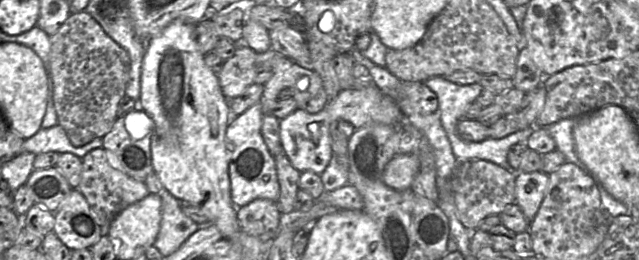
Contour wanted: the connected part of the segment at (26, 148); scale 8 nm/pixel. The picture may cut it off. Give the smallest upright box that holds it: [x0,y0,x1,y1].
[20,123,103,158]

